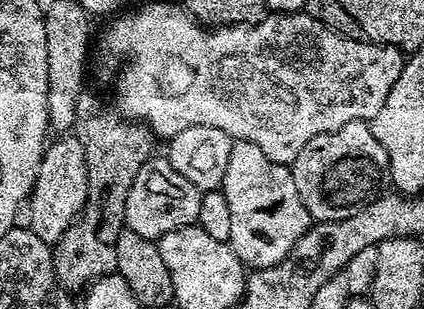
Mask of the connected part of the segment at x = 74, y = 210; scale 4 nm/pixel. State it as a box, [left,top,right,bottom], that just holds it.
[26,134,88,246]

